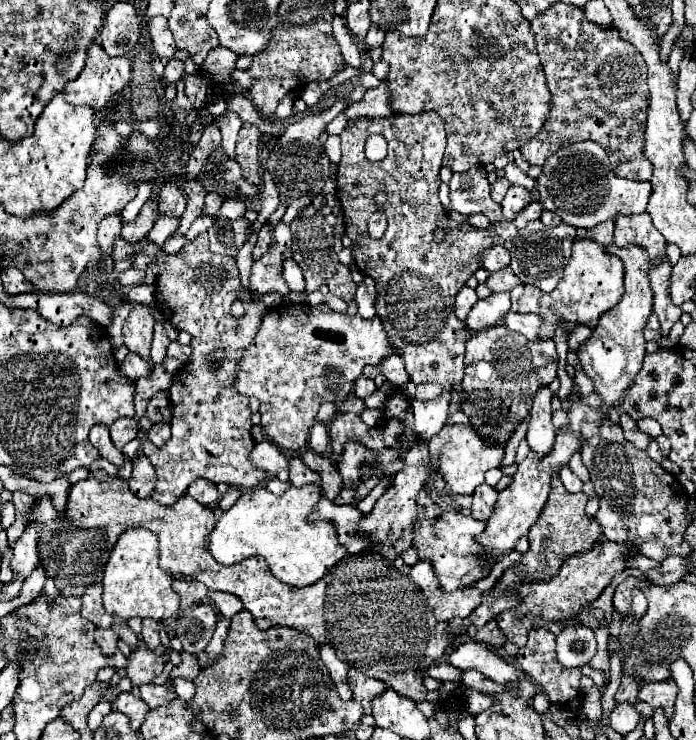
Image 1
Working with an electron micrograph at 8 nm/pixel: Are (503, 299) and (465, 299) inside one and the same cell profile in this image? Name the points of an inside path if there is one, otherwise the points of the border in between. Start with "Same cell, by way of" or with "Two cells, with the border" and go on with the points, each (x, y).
Two cells, with the border (465, 322), (468, 318), (468, 315), (470, 314), (470, 311), (472, 310), (472, 307), (474, 307), (474, 305), (479, 300)

